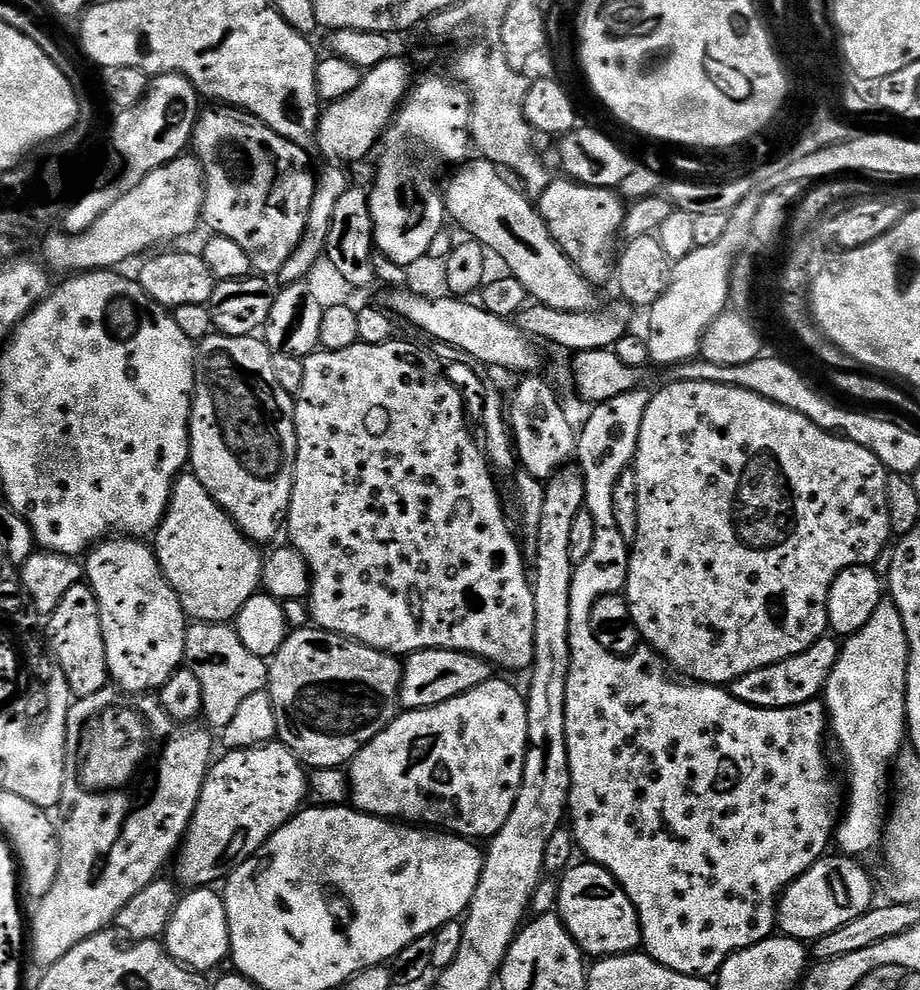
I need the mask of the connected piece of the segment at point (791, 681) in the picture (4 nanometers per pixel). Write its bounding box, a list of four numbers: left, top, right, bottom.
[730,639,841,708]

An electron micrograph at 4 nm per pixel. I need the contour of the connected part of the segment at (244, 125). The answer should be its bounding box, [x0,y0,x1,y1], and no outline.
[191,106,316,278]

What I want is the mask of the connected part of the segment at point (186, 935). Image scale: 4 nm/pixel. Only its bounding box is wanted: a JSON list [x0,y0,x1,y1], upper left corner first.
[162,886,230,974]

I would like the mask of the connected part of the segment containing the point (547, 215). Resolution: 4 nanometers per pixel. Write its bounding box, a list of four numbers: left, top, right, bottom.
[538,178,626,286]

